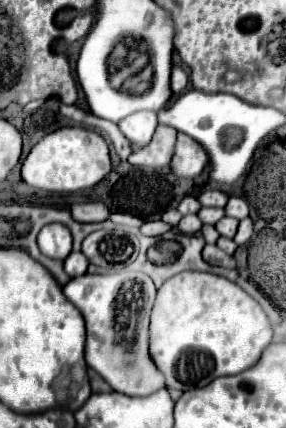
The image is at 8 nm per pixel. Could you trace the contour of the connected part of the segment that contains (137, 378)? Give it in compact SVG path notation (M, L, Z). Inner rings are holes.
M128 271L114 275L82 275L68 281L64 295L80 309L86 321L88 367L108 381L108 385L124 395L146 397L164 387L164 375L148 353L148 323L156 297L156 287L146 273Z

